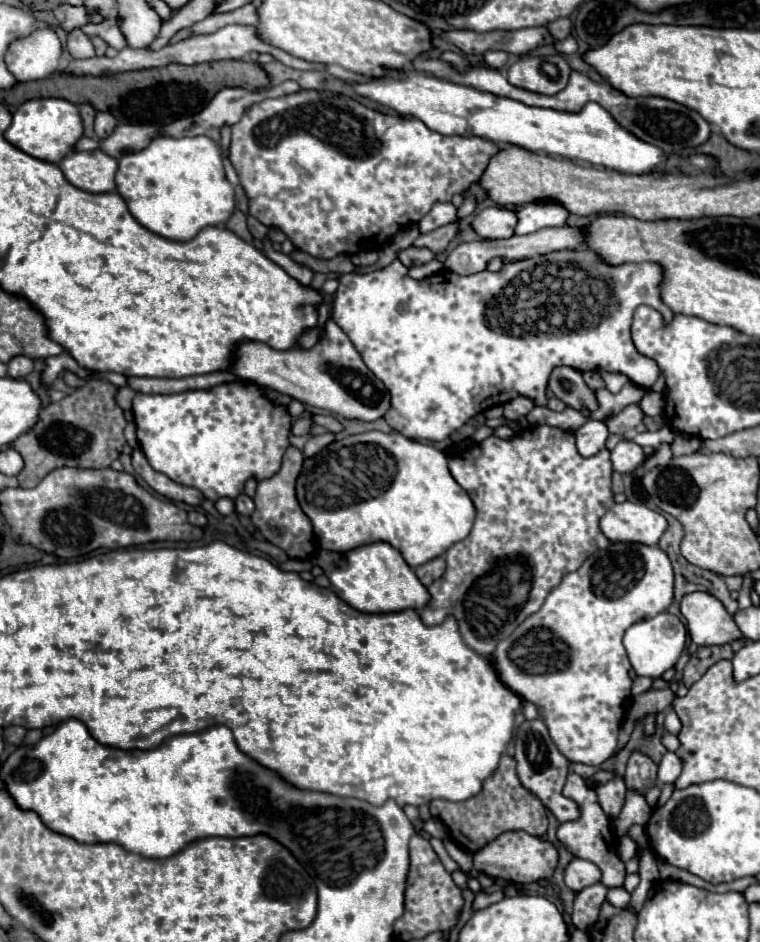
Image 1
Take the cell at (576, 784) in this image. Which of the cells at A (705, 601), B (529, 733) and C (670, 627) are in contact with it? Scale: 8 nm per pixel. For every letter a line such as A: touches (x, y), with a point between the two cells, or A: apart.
A: apart
B: touches (570, 799)
C: apart

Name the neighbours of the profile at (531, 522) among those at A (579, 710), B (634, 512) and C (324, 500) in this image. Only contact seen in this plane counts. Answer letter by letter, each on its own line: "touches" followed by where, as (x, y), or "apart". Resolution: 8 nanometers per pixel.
A: touches (546, 597)
B: touches (600, 526)
C: touches (468, 497)

